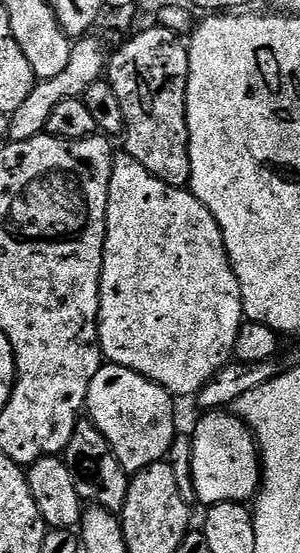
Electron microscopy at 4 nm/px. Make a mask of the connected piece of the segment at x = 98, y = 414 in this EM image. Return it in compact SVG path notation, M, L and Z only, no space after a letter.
M104 363L94 375L94 379L90 379L86 417L104 436L106 443L112 448L112 454L118 459L124 472L135 475L141 473L146 467L163 462L169 451L172 450L172 440L178 436L176 409L172 404L174 404L172 394L167 393L162 386L154 384L150 379L146 379L121 365Z

